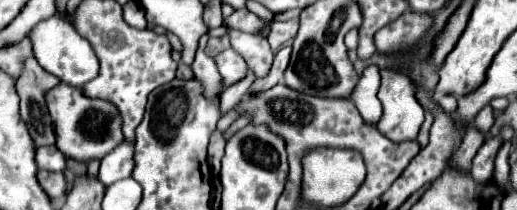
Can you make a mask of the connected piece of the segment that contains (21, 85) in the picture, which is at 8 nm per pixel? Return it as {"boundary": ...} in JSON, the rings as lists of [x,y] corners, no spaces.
{"boundary":[[[34,58],[26,60],[24,72],[16,80],[16,92],[20,96],[20,116],[26,122],[36,146],[50,146],[56,140],[52,118],[46,106],[46,90],[52,90],[58,84],[60,80],[40,68]]]}

